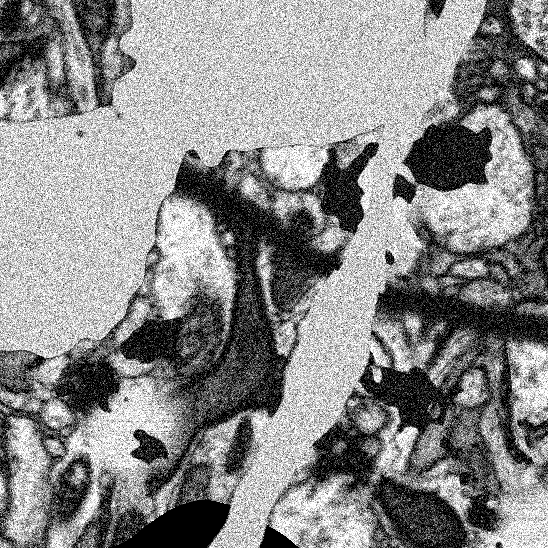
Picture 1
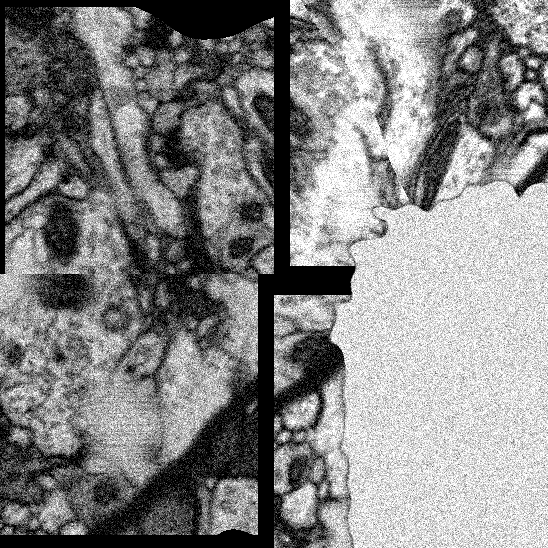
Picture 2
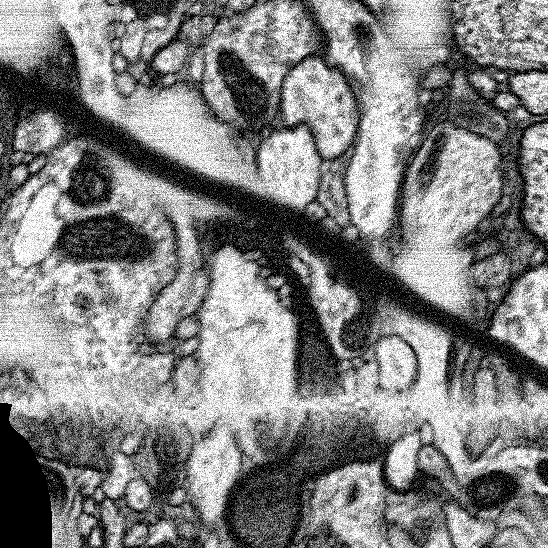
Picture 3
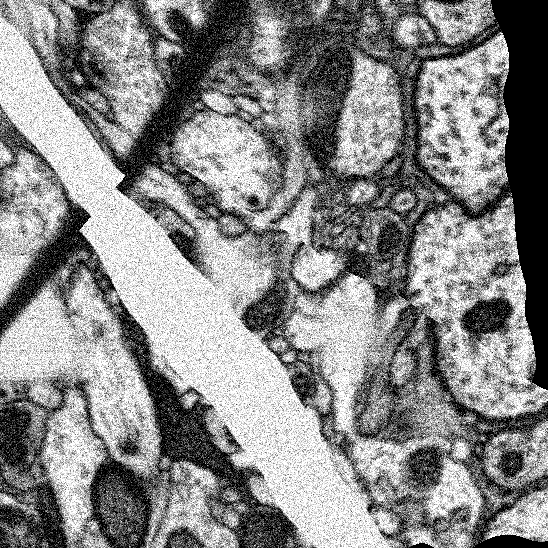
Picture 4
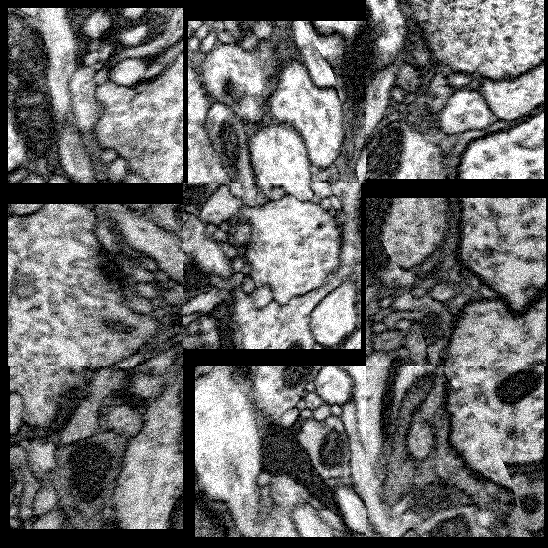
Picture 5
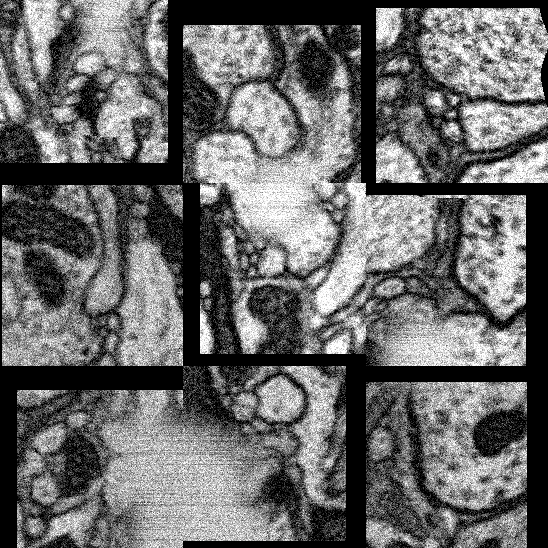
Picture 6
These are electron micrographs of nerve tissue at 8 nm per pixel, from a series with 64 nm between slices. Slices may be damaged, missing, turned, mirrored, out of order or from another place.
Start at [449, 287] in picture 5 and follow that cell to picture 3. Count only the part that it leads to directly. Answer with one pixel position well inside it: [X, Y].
[494, 270]

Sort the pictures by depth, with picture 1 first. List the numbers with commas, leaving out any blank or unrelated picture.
1, 6, 3, 2, 4, 5

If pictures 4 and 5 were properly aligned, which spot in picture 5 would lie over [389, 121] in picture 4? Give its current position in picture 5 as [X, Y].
[432, 213]

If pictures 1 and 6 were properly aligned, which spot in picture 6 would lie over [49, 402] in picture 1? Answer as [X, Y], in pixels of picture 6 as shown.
[46, 474]

